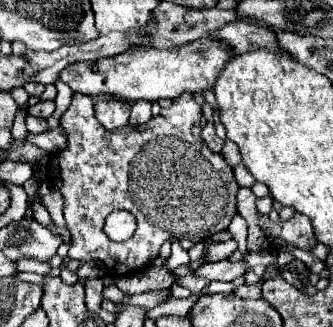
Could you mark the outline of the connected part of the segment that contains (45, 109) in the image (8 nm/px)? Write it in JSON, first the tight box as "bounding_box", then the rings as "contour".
{"bounding_box":[29,100,55,118],"contour":[[[47,100],[47,102],[39,102],[35,106],[29,106],[29,114],[33,116],[41,116],[41,118],[49,118],[55,110],[55,102],[53,100]]]}

